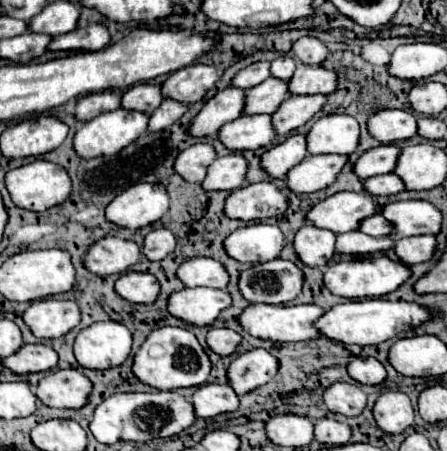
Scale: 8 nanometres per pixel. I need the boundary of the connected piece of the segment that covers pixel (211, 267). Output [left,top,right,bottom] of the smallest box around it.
[179,258,229,288]

